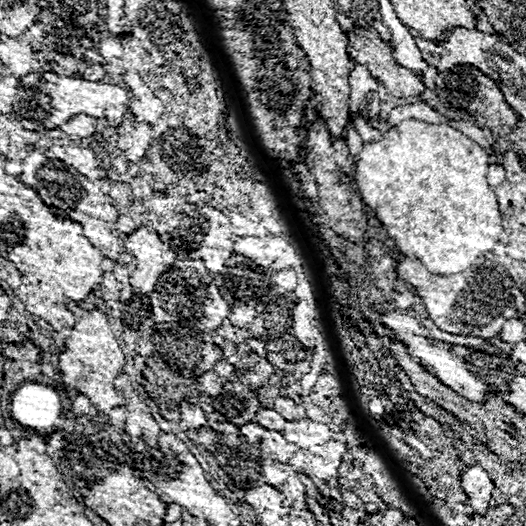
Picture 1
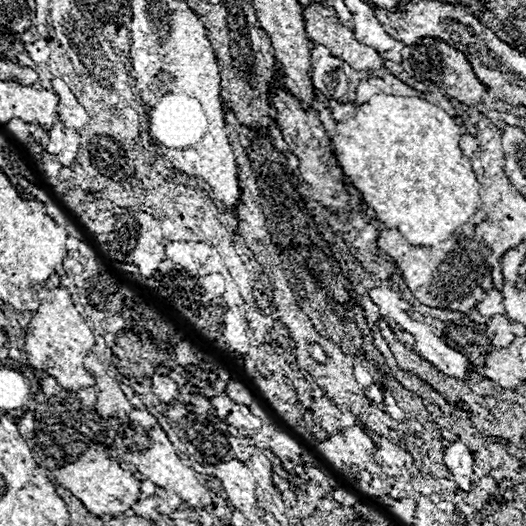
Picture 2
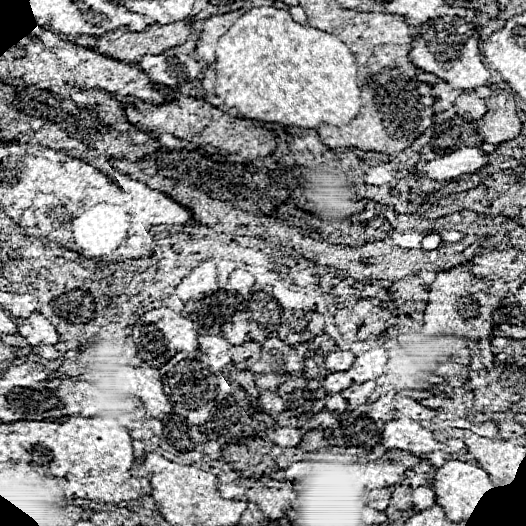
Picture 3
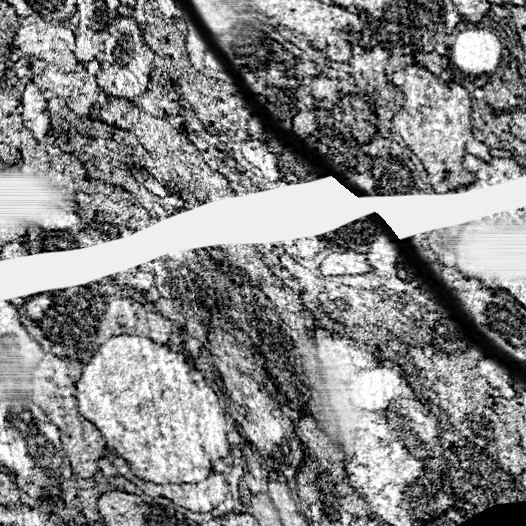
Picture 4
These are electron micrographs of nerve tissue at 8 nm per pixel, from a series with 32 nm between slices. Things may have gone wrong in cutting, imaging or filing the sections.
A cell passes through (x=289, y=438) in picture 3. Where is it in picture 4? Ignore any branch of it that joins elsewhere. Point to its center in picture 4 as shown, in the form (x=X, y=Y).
(x=322, y=88)

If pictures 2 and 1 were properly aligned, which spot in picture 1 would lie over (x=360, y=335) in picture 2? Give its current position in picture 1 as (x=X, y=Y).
(x=376, y=363)

